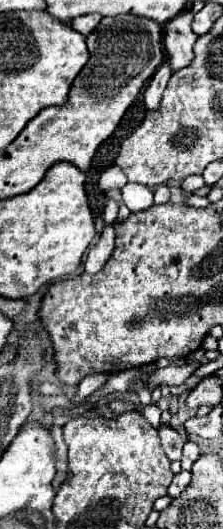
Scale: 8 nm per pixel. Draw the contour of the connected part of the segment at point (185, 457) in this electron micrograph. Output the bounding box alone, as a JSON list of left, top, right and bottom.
[180,441,200,471]

